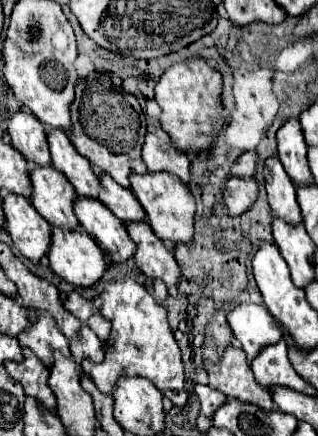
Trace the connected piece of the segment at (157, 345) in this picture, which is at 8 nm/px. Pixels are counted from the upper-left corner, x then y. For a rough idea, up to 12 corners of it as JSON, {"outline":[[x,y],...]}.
{"outline":[[127,275],[101,293],[105,359],[83,371],[111,395],[119,373],[187,403],[165,307]]}

